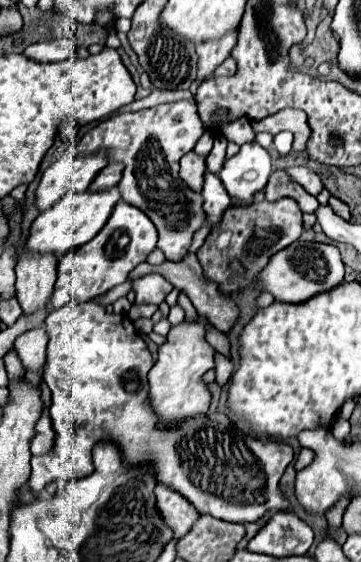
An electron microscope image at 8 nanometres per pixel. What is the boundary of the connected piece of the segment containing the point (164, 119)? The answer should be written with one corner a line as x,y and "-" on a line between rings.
188,101
162,103
136,113
122,113
104,119
76,143
76,155
88,157
104,151
108,163
122,163
124,175
118,183
122,199
142,209
158,229
158,247
166,259
180,261
192,243
194,231
204,221
202,195
194,193
178,177
178,161
182,155
194,149
200,135
206,131
198,111

